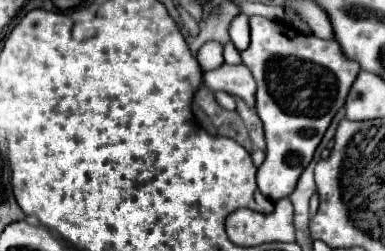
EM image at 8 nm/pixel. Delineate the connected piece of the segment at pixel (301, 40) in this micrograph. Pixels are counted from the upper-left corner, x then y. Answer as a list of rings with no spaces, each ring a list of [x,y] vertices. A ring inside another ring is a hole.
[[[250,16],[250,46],[242,52],[242,62],[250,68],[258,92],[256,92],[256,114],[260,116],[262,110],[262,124],[266,134],[266,160],[258,168],[256,182],[260,192],[276,202],[284,196],[290,196],[296,188],[296,182],[302,170],[310,164],[316,146],[320,144],[326,128],[330,126],[338,108],[344,106],[348,90],[358,76],[360,64],[346,58],[342,48],[336,40],[322,40],[316,36],[304,36],[302,32],[294,30],[290,24],[280,20],[268,20],[264,16]]]

